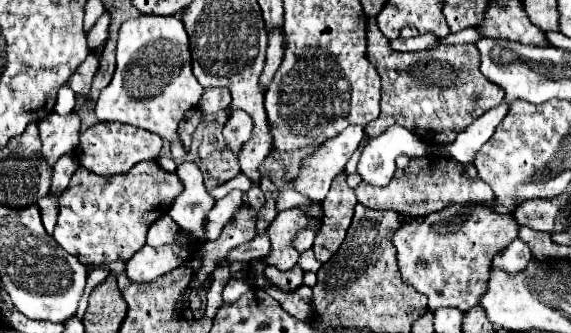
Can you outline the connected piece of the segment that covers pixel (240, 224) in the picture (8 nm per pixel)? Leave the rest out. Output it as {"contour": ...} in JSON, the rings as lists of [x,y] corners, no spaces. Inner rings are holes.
{"contour":[[[243,200],[237,216],[233,216],[233,224],[225,226],[219,240],[207,242],[207,244],[201,246],[201,250],[205,250],[202,253],[202,268],[191,282],[193,288],[199,288],[212,275],[216,268],[215,258],[223,258],[223,254],[229,252],[231,248],[241,246],[241,244],[249,242],[251,238],[255,238],[255,234],[257,234],[257,230],[255,230],[257,212],[247,210],[247,206],[249,206],[249,202]]]}

